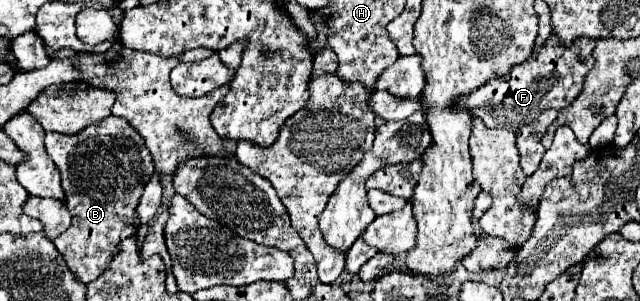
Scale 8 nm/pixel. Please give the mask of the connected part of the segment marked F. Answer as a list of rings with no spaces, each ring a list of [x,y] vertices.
[[[552,34],[539,49],[533,50],[532,56],[526,62],[514,66],[514,70],[506,78],[492,78],[492,82],[486,82],[486,86],[474,90],[474,94],[462,98],[460,106],[466,106],[490,128],[518,132],[522,126],[530,124],[542,110],[546,108],[562,110],[576,98],[576,94],[580,94],[582,78],[594,64],[592,60],[594,46],[596,40],[578,38],[572,46],[566,48]]]

